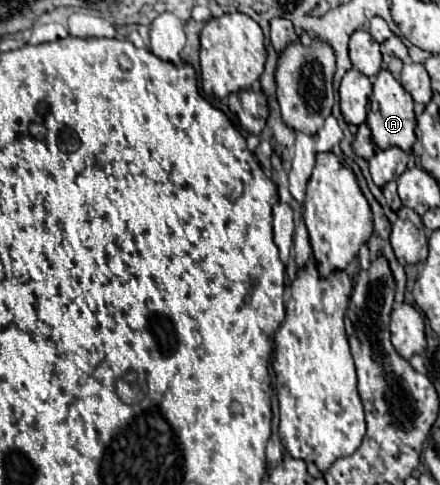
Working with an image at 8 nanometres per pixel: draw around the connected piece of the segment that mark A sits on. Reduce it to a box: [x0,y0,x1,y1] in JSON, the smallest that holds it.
[367,70,415,150]

